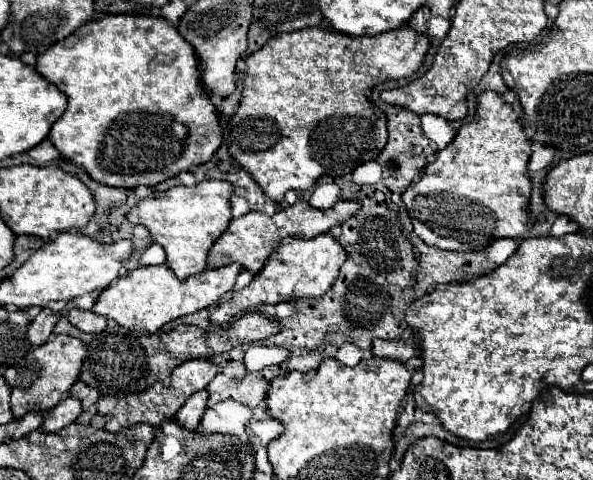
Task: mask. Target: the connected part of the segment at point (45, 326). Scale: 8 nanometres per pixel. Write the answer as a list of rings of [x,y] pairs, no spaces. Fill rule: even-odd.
[[[48,307],[42,309],[42,313],[38,317],[34,317],[34,321],[28,327],[28,339],[30,339],[30,343],[32,345],[46,343],[50,339],[50,335],[52,335],[54,325],[58,323],[58,319],[60,319],[60,313],[50,311]]]

